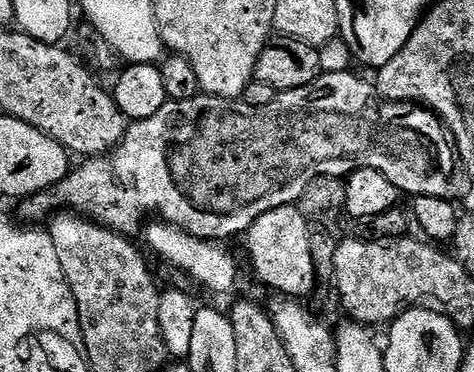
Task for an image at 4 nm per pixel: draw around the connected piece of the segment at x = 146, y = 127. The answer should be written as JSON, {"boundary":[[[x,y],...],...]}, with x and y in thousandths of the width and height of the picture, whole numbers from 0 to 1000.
{"boundary":[[[692,188],[675,202],[669,218],[660,218],[635,239],[586,247],[578,272],[570,282],[557,282],[553,293],[534,293],[534,282],[511,272],[468,266],[456,255],[430,255],[426,250],[399,272],[382,272],[380,277],[354,272],[335,301],[323,304],[323,315],[283,323],[270,339],[259,382],[241,406],[169,435],[175,441],[169,449],[165,441],[120,500],[105,503],[82,524],[68,524],[61,535],[46,538],[49,578],[57,586],[51,591],[82,594],[74,589],[91,586],[97,591],[110,575],[108,556],[124,556],[116,562],[156,567],[177,583],[198,589],[200,597],[217,602],[219,610],[232,610],[238,621],[253,621],[257,632],[285,637],[291,621],[295,629],[297,613],[304,608],[306,586],[302,589],[302,578],[314,575],[316,567],[329,567],[335,575],[329,581],[338,591],[371,602],[384,621],[395,621],[418,642],[479,648],[470,642],[487,642],[494,632],[511,634],[534,605],[534,594],[542,594],[542,583],[570,578],[586,556],[612,556],[629,548],[648,500],[665,481],[724,481],[762,454],[795,454],[804,465],[812,465],[812,476],[821,476],[821,487],[829,487],[829,497],[838,497],[838,508],[852,527],[895,524],[897,530],[951,535],[960,513],[964,398],[943,344],[935,339],[935,323],[916,298],[890,282],[829,277],[821,266],[810,266],[800,253],[800,239],[789,220],[774,215],[772,223],[757,202],[738,202],[732,191],[696,191]]]}

